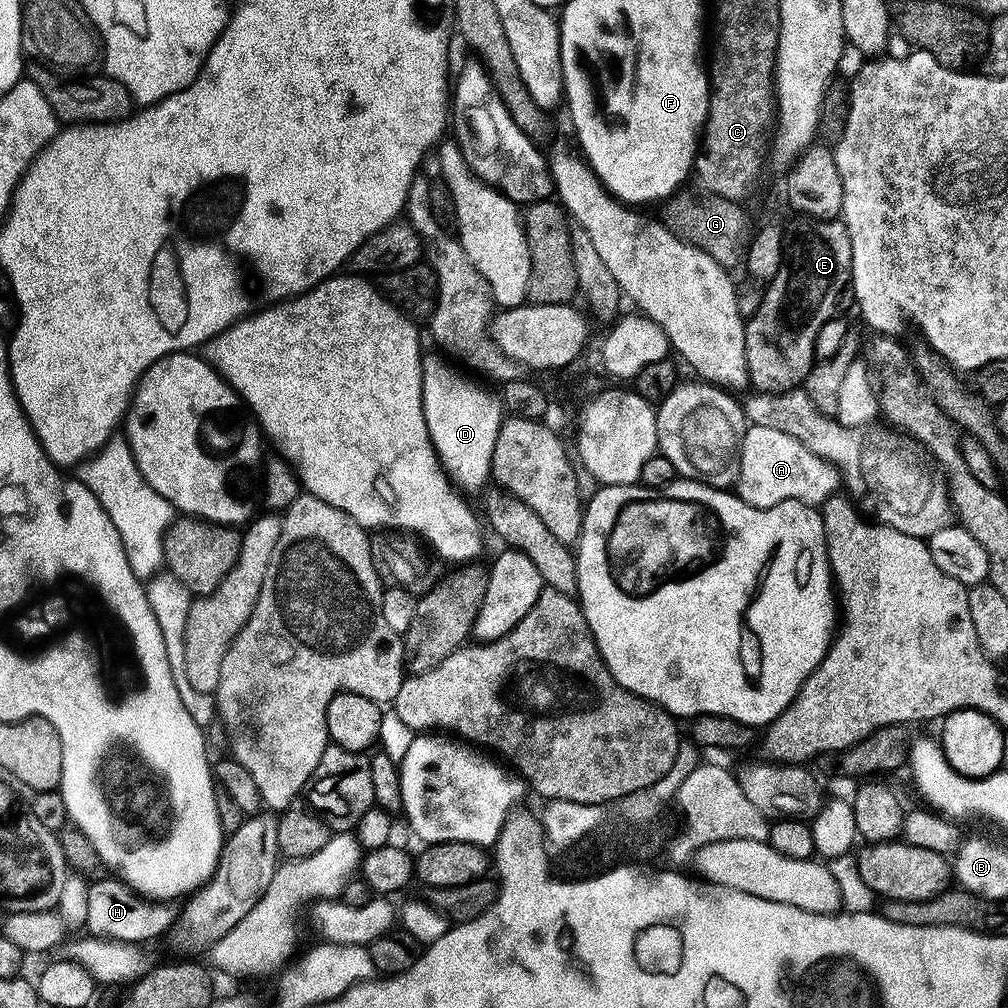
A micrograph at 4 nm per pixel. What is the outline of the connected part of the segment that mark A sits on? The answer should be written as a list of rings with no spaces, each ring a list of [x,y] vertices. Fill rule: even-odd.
[[[748,424],[744,430],[744,437],[740,443],[740,469],[734,485],[734,491],[742,502],[746,502],[755,508],[769,508],[778,502],[797,500],[803,504],[813,506],[823,505],[831,496],[837,495],[840,484],[840,472],[835,468],[836,464],[831,460],[825,460],[806,450],[801,442],[781,431],[772,430],[769,427]]]

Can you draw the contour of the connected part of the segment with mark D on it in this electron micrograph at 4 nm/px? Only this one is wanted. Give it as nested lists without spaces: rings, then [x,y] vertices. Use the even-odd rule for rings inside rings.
[[[425,355],[420,362],[424,375],[422,390],[426,426],[430,430],[436,457],[452,483],[465,493],[476,492],[489,483],[494,442],[498,438],[500,423],[506,418],[506,413],[502,407],[501,397],[497,393],[495,396],[490,389],[483,388],[479,384],[481,383],[479,379],[463,371],[456,372],[457,365],[449,362],[443,355],[435,355]]]

